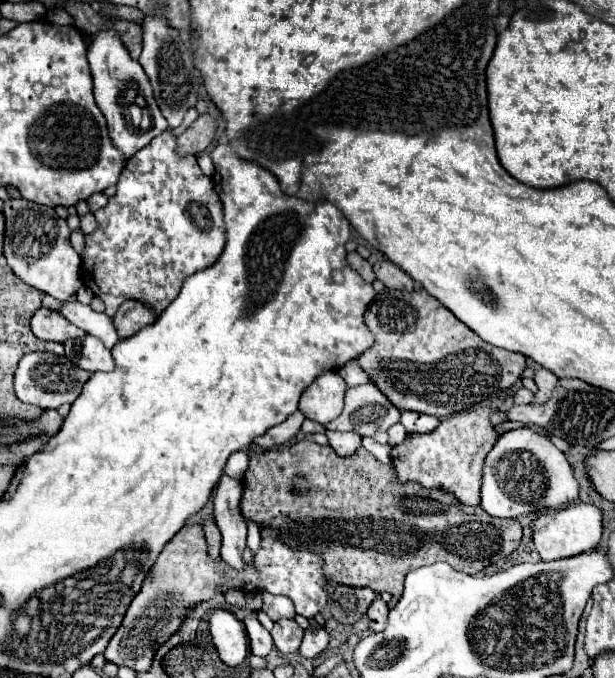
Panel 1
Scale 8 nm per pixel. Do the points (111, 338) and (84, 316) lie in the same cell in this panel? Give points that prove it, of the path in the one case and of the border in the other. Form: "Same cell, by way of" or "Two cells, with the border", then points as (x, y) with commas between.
Same cell, by way of (99, 329)

